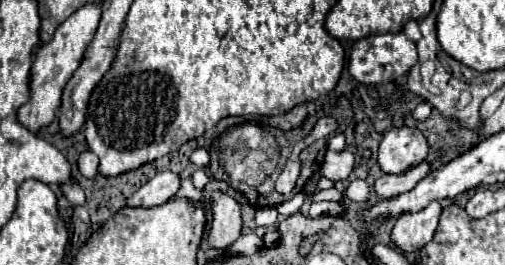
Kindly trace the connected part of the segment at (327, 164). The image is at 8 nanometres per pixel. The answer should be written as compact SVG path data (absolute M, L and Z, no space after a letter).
M327 151L323 167L321 167L321 175L331 179L331 181L343 181L349 179L349 175L353 173L355 167L355 159L353 153L349 151Z

